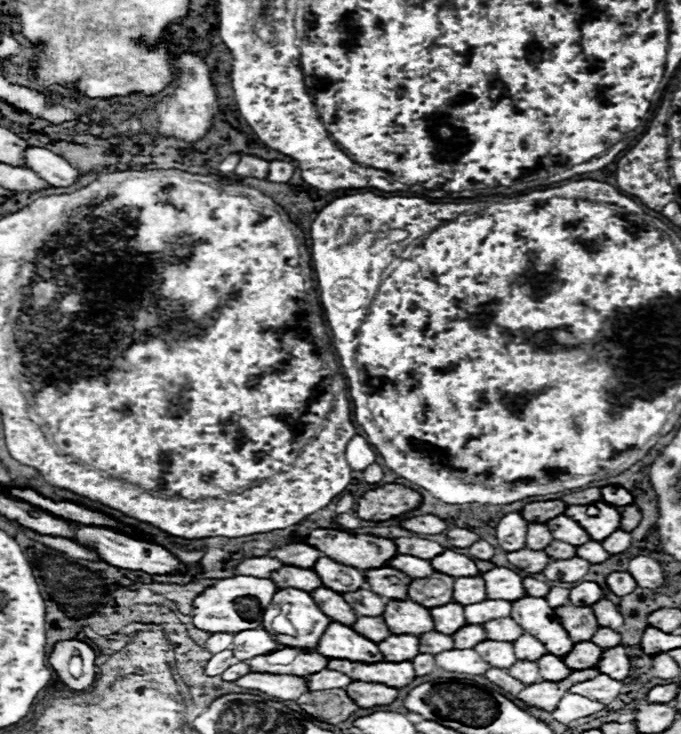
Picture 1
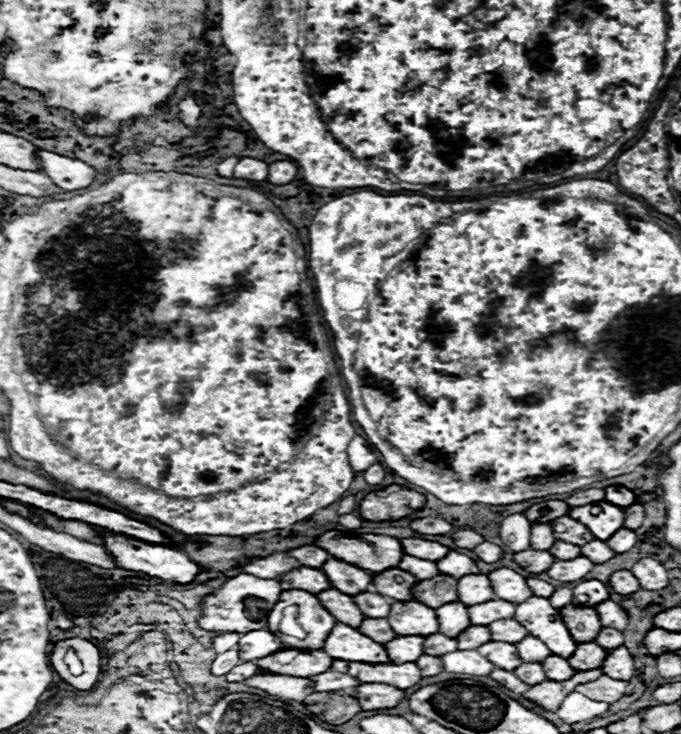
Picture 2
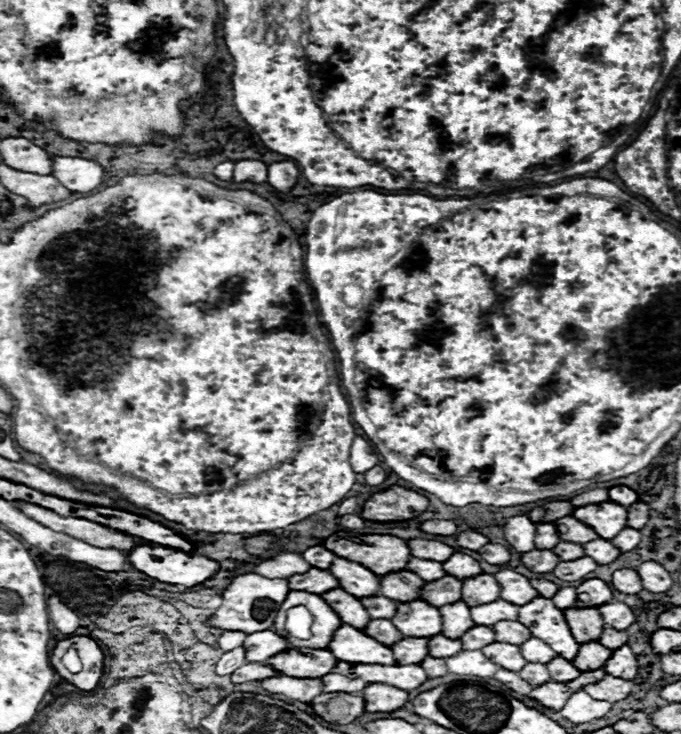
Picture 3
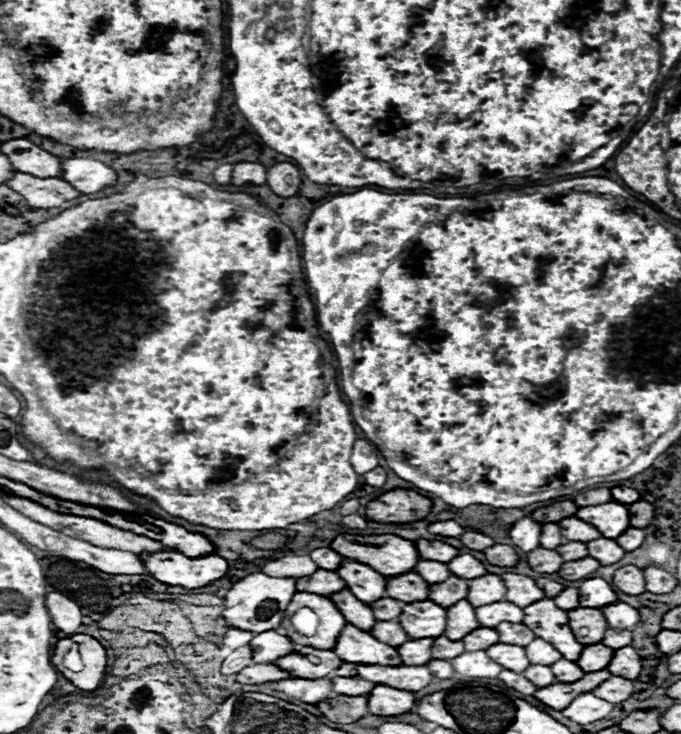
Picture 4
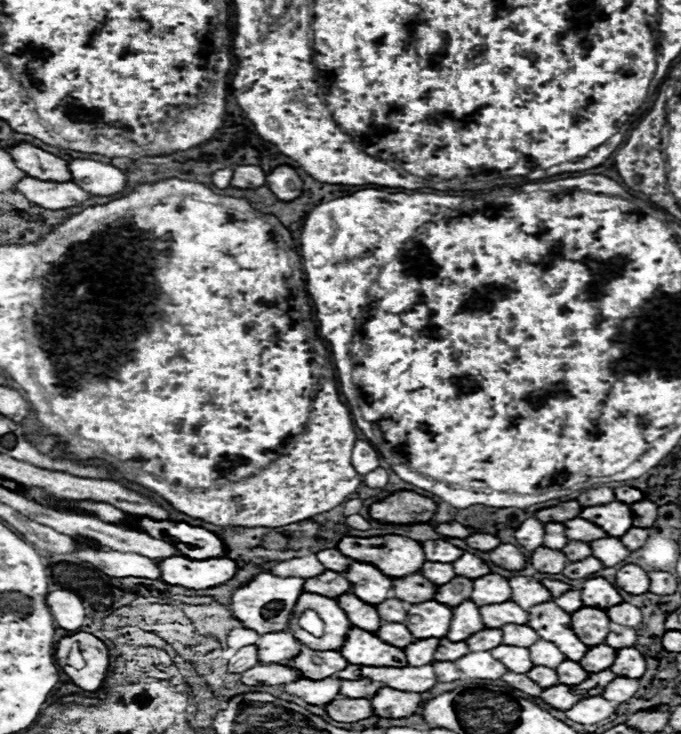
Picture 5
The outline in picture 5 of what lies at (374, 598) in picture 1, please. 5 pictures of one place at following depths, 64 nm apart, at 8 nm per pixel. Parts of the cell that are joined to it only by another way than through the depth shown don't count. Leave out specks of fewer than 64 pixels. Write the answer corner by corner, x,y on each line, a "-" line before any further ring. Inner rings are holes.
388,598
384,604
376,604
376,610
384,622
404,622
408,618
408,604
396,598

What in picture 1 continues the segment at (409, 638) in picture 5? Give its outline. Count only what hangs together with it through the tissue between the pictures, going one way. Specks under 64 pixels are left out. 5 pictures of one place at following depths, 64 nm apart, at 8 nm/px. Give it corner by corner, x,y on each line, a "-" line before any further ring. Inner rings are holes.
358,616
358,620
354,622
352,628
356,628
356,632
360,632
362,636
368,636
368,640
376,640
376,642
380,642
392,634
388,630
384,618
380,618
380,616
376,616
376,618

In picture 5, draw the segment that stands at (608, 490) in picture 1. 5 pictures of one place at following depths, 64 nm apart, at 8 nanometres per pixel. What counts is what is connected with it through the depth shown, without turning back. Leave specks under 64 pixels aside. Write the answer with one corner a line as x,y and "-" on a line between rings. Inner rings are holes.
630,486
616,488
614,494
616,494
616,500
620,500
620,502
624,502
624,504
634,504
634,502
638,502
638,500
644,498
644,494
642,494
638,488
630,488

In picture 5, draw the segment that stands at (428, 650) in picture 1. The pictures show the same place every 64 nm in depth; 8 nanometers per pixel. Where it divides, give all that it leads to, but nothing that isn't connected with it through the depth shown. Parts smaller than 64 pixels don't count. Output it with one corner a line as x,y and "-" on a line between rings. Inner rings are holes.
442,638
434,660
438,660
438,662
456,662
456,660
460,660
460,656
466,656
468,652
470,650
468,650
466,642
450,642
450,640

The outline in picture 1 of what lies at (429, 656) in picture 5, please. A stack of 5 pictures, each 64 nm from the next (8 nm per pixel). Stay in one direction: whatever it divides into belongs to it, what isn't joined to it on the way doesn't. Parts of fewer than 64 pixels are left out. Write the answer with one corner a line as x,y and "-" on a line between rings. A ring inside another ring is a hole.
392,634
390,638
378,642
386,660
412,660
420,654
420,638
412,634

